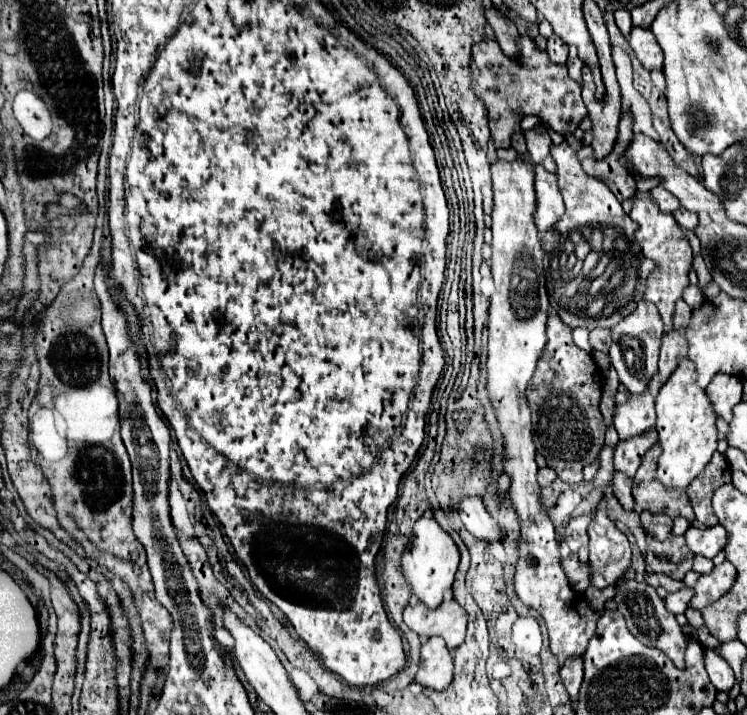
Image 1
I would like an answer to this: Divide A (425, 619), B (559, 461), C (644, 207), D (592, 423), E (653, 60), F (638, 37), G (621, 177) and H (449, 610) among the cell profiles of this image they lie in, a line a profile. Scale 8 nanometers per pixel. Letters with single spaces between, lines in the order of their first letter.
A H
B D
C
E F
G

